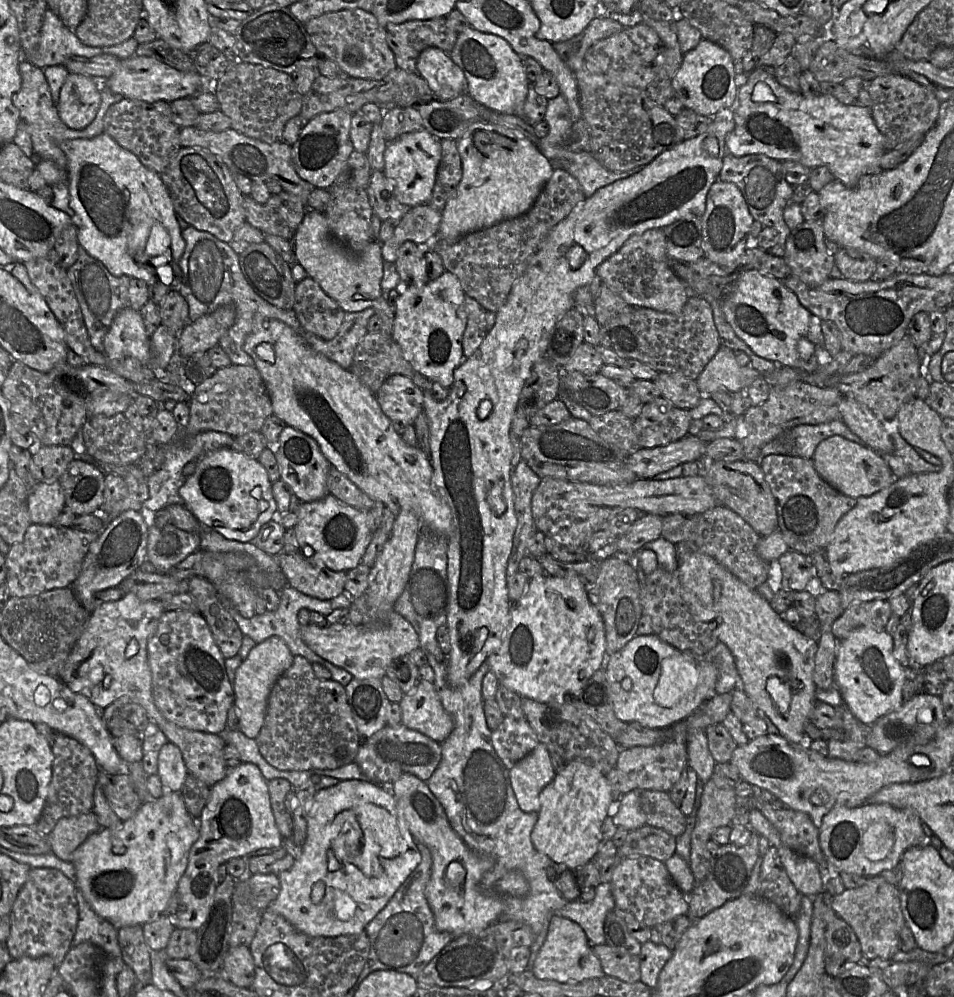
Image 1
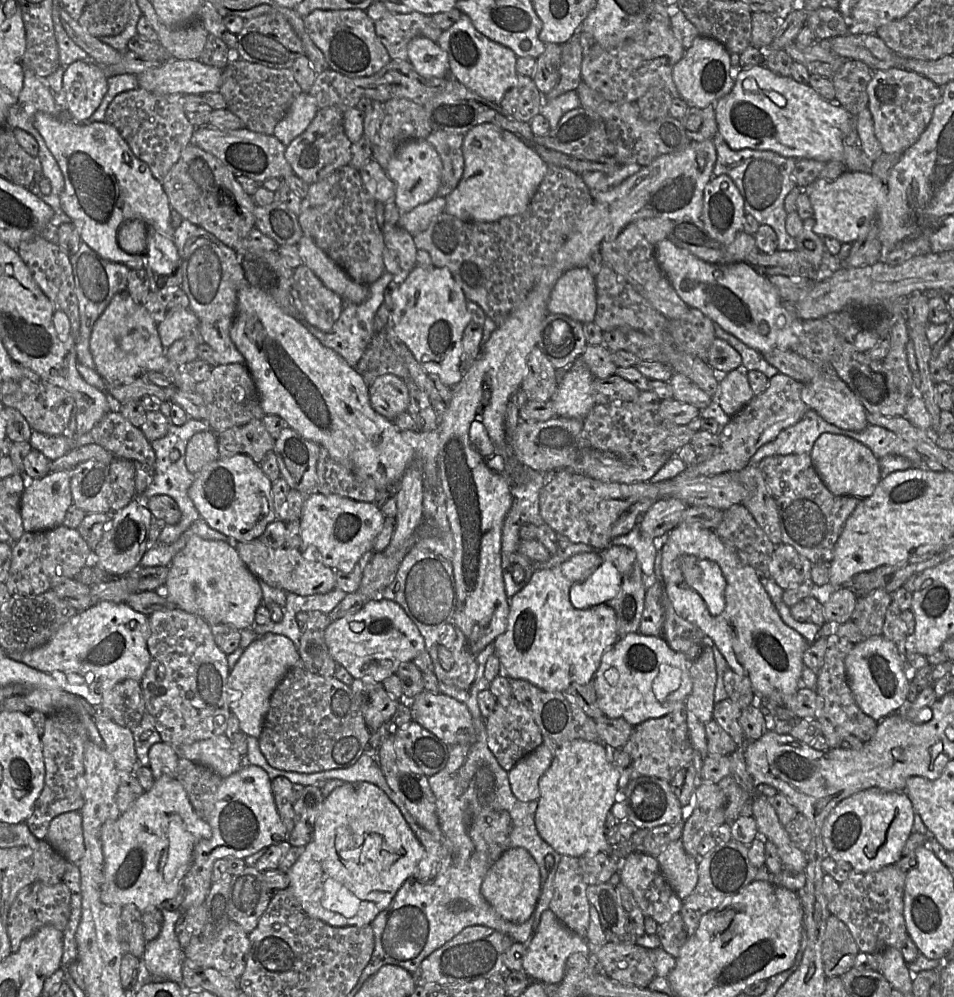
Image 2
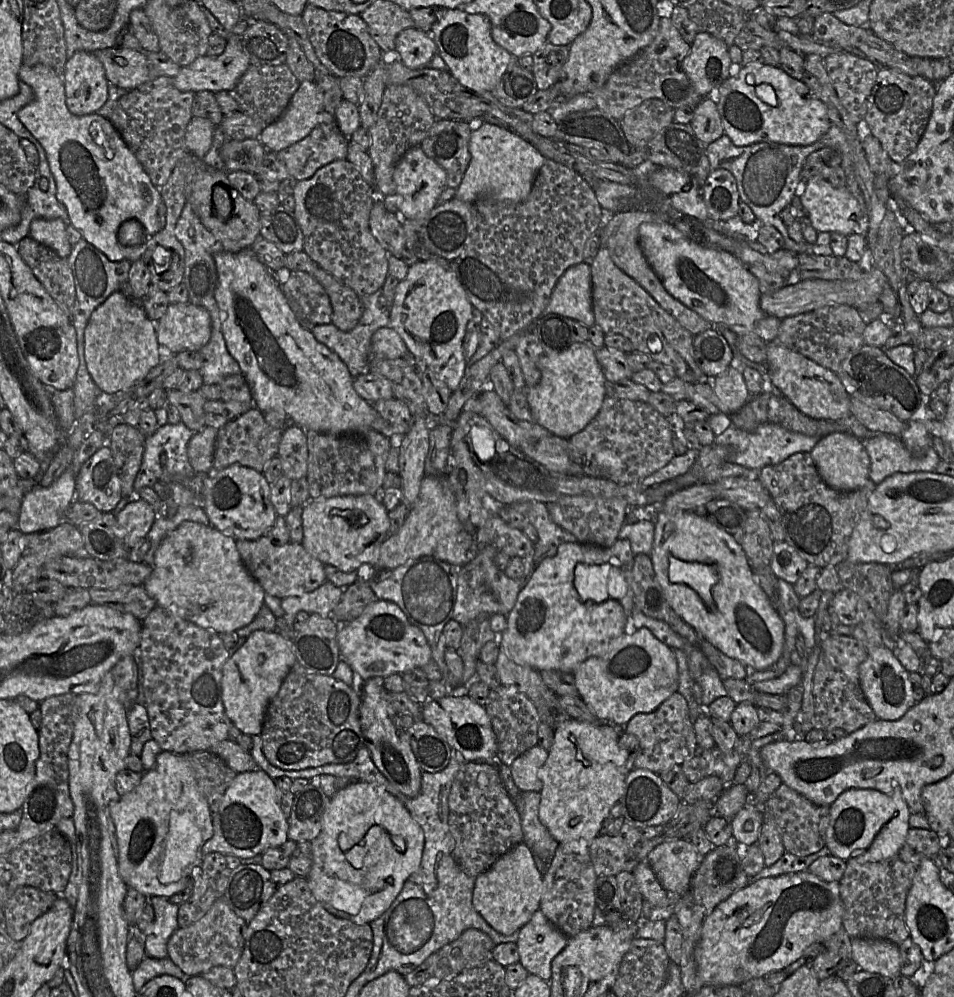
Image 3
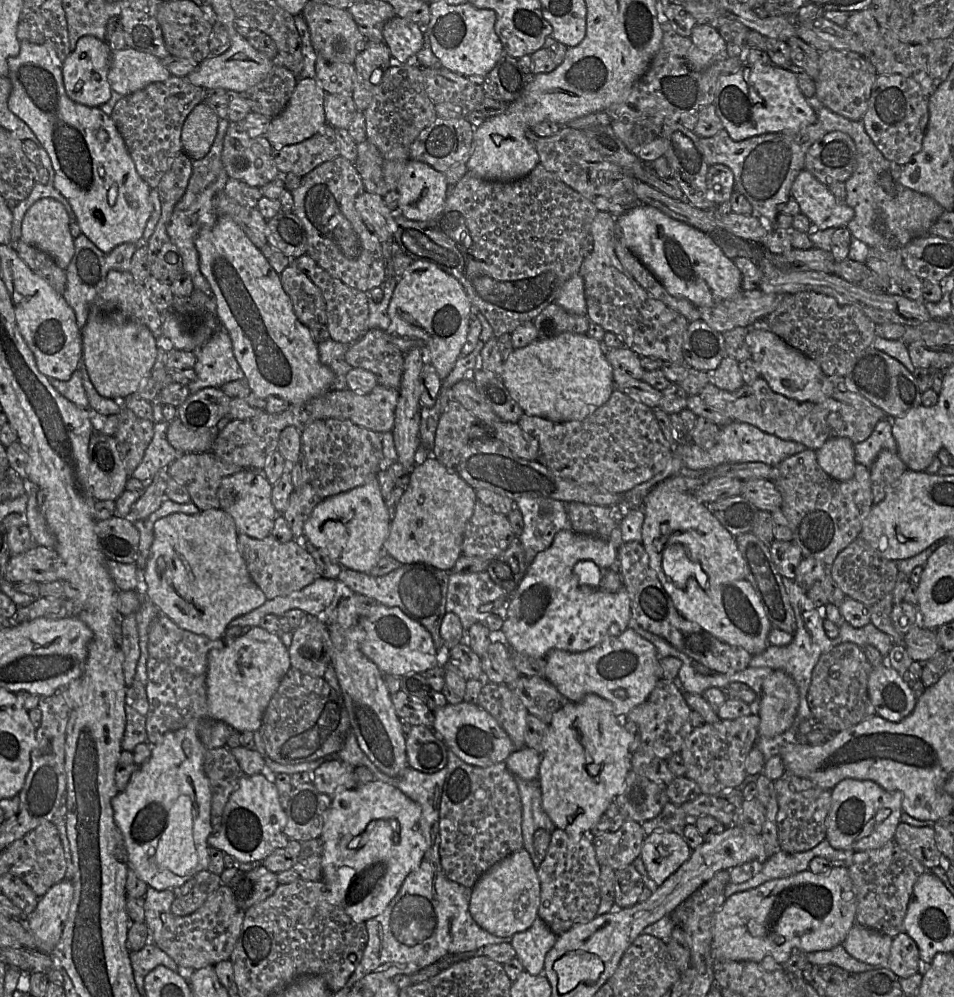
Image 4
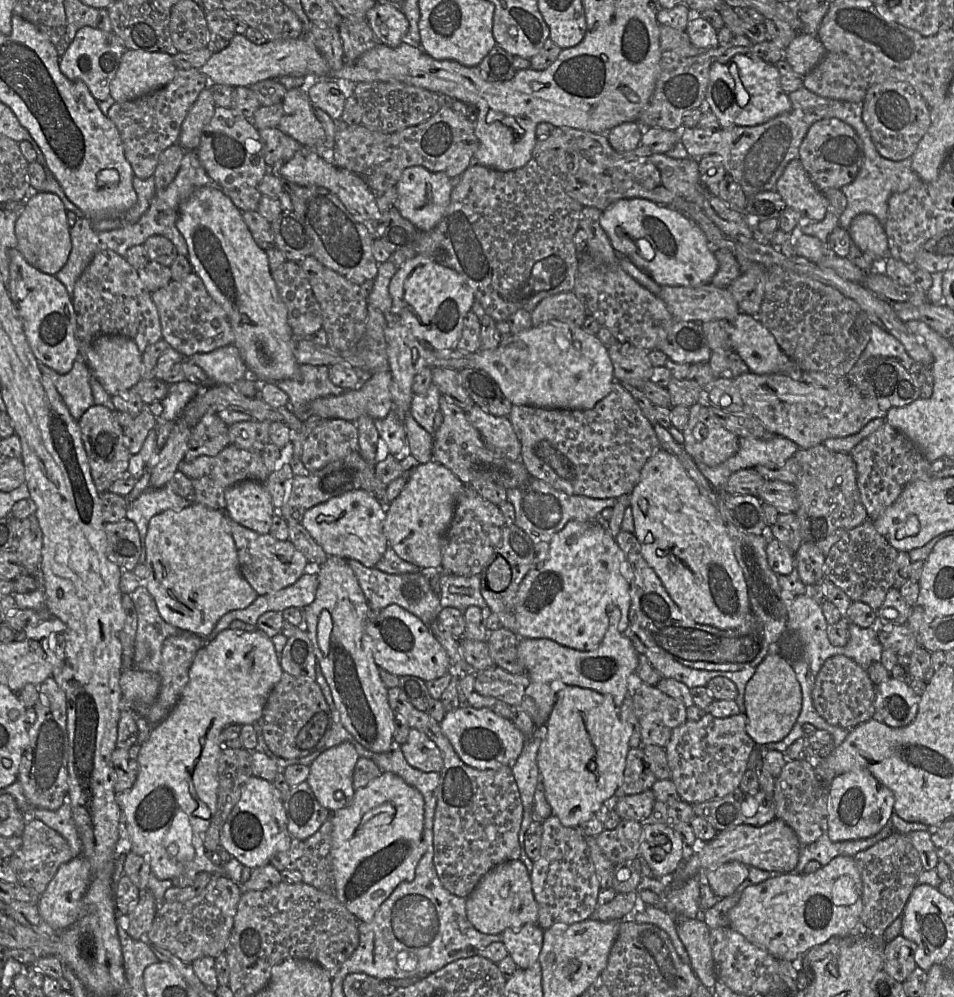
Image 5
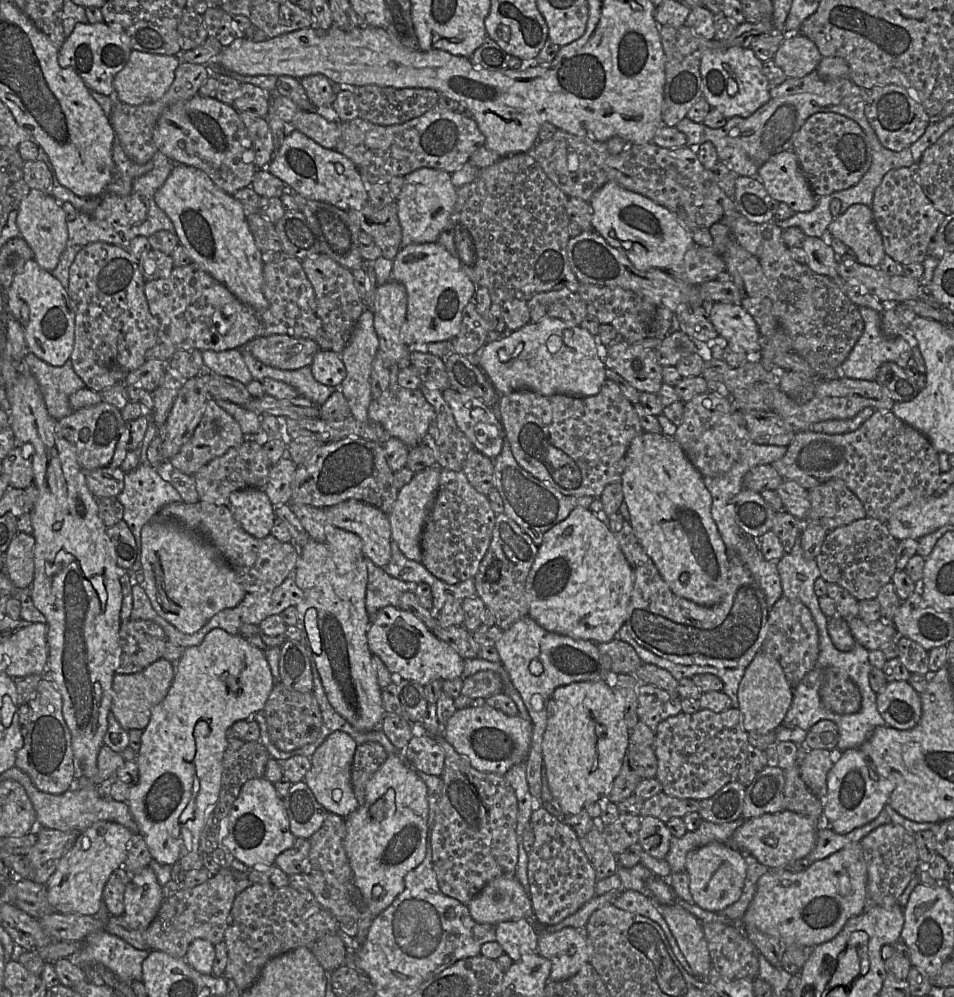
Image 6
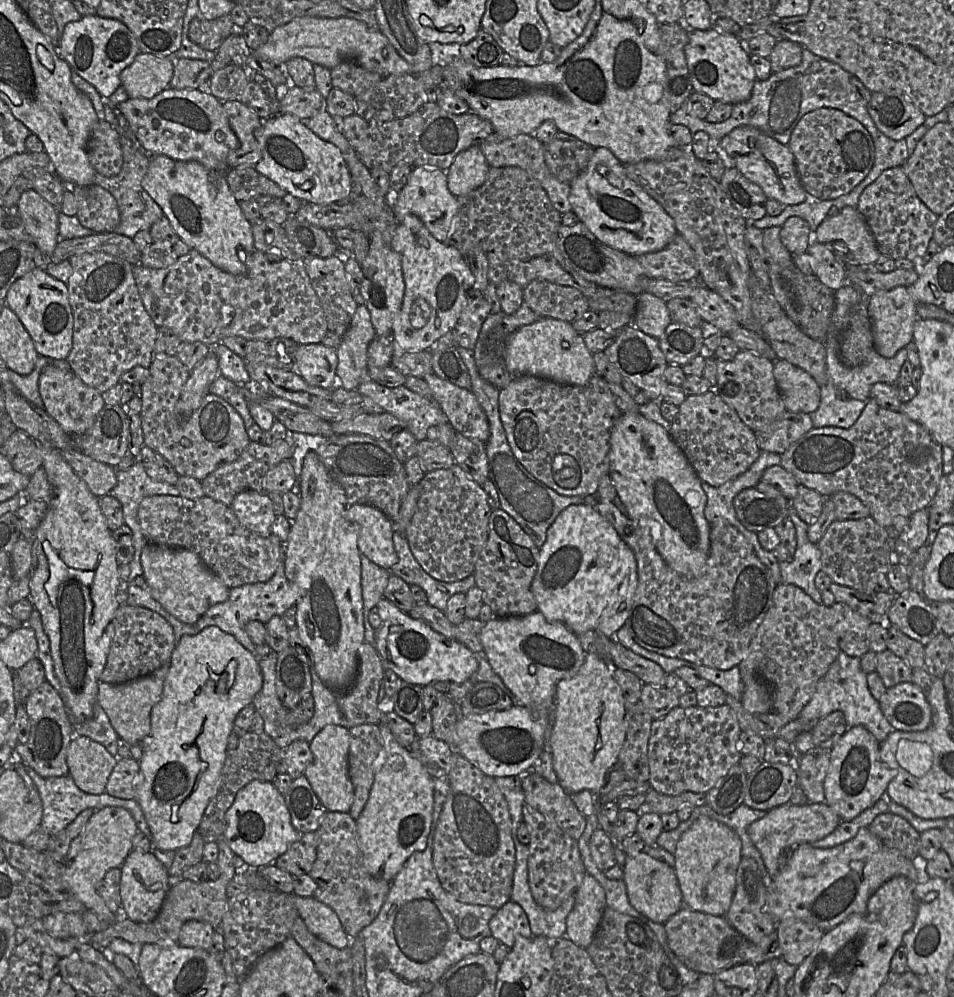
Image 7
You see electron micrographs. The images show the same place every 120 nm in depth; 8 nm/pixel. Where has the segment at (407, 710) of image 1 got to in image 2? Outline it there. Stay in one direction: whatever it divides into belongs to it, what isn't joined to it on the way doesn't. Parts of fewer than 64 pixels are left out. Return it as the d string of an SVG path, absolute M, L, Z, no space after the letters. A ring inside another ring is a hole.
M423 690L410 704L412 720L450 745L475 741L475 728L467 706L442 693Z

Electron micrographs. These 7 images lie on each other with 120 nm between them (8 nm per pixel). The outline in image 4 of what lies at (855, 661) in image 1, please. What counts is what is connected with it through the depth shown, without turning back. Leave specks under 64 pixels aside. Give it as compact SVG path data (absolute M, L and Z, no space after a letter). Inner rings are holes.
M883 657L883 663L872 667L868 694L877 715L891 722L900 722L915 709L917 700L909 685Z

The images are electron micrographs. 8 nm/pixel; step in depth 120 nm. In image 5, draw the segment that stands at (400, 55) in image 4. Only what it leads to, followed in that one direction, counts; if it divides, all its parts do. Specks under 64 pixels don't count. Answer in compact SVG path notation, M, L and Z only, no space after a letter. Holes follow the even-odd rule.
M376 3L366 15L378 42L389 47L398 47L408 34L409 22L403 12L391 5Z

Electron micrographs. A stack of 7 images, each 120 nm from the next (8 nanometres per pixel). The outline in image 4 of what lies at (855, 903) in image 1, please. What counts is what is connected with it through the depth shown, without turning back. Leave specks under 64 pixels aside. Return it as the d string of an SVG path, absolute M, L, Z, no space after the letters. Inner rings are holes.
M889 841L878 849L856 852L847 867L857 898L856 925L894 938L904 931L904 918L918 878L924 866L896 843Z

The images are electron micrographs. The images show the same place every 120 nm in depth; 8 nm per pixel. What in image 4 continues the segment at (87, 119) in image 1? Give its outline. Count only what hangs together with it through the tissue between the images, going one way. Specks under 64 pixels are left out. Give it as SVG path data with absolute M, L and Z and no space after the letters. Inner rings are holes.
M94 36L81 37L74 51L66 58L62 66L63 83L68 97L81 105L100 107L112 97L108 81L112 51L106 41Z

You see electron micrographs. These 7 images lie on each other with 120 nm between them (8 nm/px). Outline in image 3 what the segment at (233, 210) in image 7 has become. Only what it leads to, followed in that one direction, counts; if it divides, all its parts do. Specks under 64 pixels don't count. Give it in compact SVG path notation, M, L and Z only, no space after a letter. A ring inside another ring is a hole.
M250 248L236 253L216 253L214 261L218 275L214 296L222 333L228 352L238 362L249 385L254 407L262 413L272 410L283 412L293 425L335 436L364 437L370 430L382 431L384 420L372 404L357 395L344 362L299 324L281 288L279 276L260 262Z

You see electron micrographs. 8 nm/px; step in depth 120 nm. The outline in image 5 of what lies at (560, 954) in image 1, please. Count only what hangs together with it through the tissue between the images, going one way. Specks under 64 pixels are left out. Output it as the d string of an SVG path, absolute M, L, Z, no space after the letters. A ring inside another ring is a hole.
M538 924L507 928L501 936L509 956L519 969L527 969L538 961L544 936L544 930Z

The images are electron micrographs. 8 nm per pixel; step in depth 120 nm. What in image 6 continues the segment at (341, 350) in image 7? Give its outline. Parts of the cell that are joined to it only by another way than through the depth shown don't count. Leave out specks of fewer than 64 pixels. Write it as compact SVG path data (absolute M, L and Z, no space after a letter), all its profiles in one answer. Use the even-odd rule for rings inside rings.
M365 308L352 331L348 344L340 354L347 372L340 390L347 399L351 416L360 422L369 421L368 408L372 401L370 376L372 363L378 351L379 340L374 328L373 312Z

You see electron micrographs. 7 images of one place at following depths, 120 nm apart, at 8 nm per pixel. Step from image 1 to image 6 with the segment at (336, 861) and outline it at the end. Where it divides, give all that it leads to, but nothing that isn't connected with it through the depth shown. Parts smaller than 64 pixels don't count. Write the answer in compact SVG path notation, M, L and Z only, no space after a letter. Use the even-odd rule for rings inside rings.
M397 753L388 754L382 765L368 780L363 803L346 817L344 848L352 869L354 885L363 903L355 936L358 944L365 942L369 928L376 916L403 891L405 875L424 859L427 820L428 800L425 783L417 771L406 764Z

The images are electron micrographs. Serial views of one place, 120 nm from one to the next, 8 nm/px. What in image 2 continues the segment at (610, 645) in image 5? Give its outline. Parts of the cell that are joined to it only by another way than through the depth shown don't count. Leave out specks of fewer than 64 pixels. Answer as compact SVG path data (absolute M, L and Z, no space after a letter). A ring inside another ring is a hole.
M628 633L605 651L593 681L604 715L624 718L632 726L663 717L685 704L692 690L691 661L671 649L661 636Z

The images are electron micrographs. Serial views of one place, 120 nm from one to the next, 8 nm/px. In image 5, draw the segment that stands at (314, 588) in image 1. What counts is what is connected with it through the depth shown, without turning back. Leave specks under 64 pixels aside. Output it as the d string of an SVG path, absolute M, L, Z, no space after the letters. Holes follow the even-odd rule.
M231 518L228 519L228 523L237 549L240 572L258 595L286 588L305 573L308 560L289 539L282 541L270 533L259 534L236 523Z

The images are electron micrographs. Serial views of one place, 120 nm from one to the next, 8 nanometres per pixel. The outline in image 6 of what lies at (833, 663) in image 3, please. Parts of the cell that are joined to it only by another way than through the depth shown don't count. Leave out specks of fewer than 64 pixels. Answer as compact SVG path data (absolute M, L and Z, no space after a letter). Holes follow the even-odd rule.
M837 667L824 669L820 698L824 708L837 714L853 714L861 708L859 688Z

